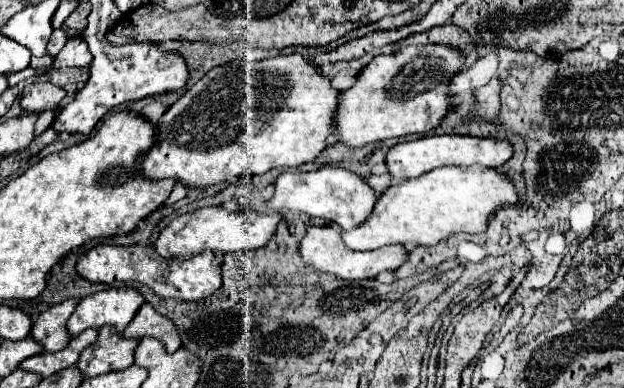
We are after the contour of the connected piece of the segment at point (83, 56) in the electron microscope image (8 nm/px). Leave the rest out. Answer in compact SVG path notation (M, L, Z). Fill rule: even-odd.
M71 38L53 60L53 66L47 69L45 73L49 73L54 68L63 68L63 66L81 66L81 68L85 66L85 68L89 68L91 60L93 58L87 42L83 38Z

